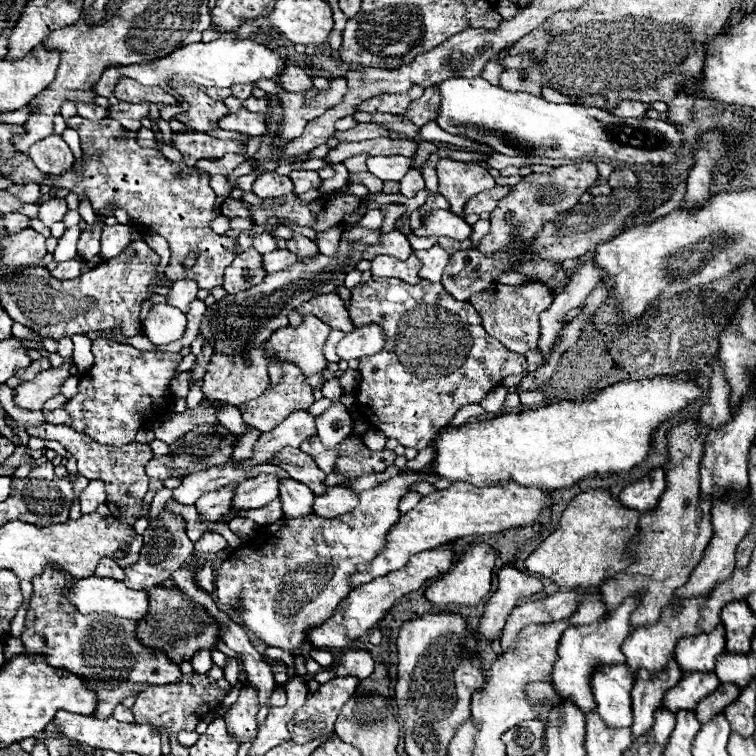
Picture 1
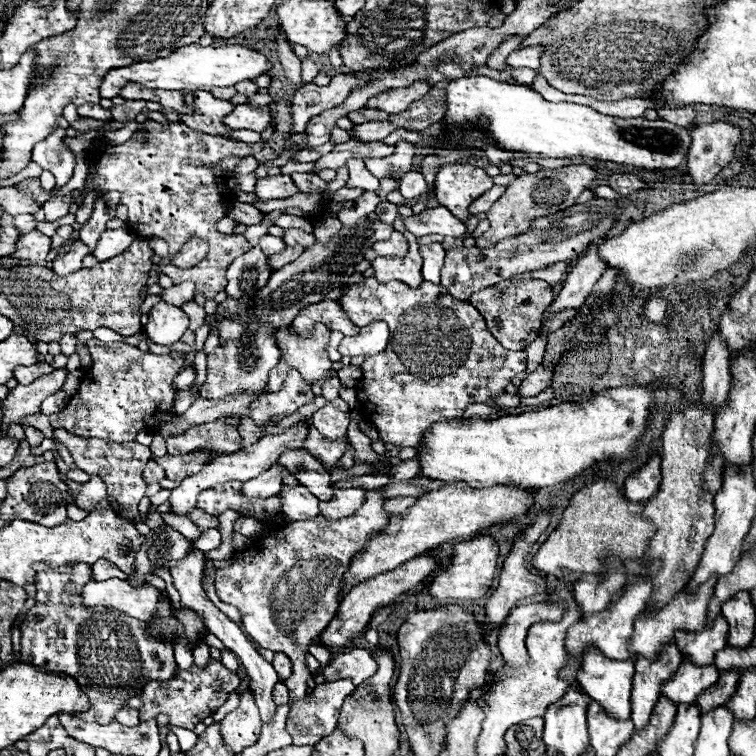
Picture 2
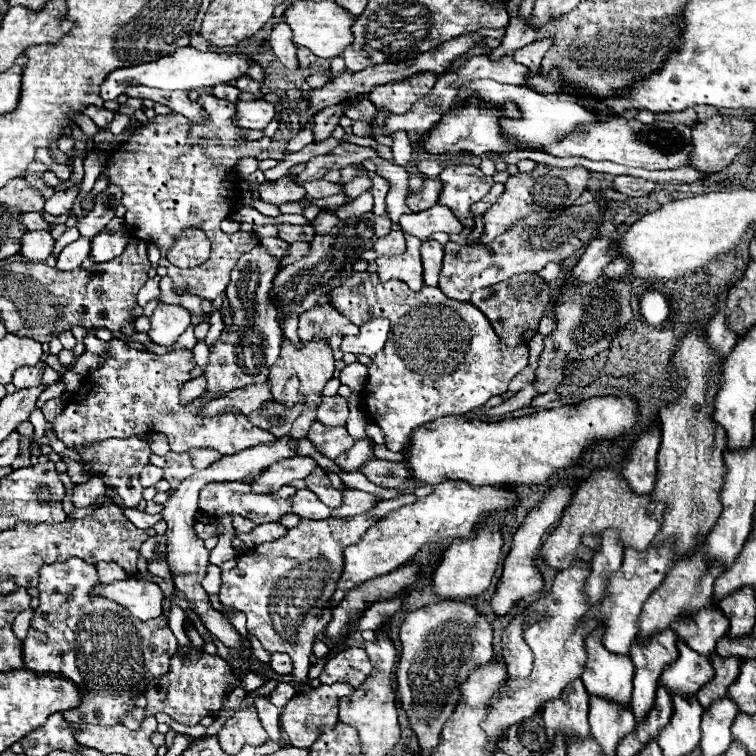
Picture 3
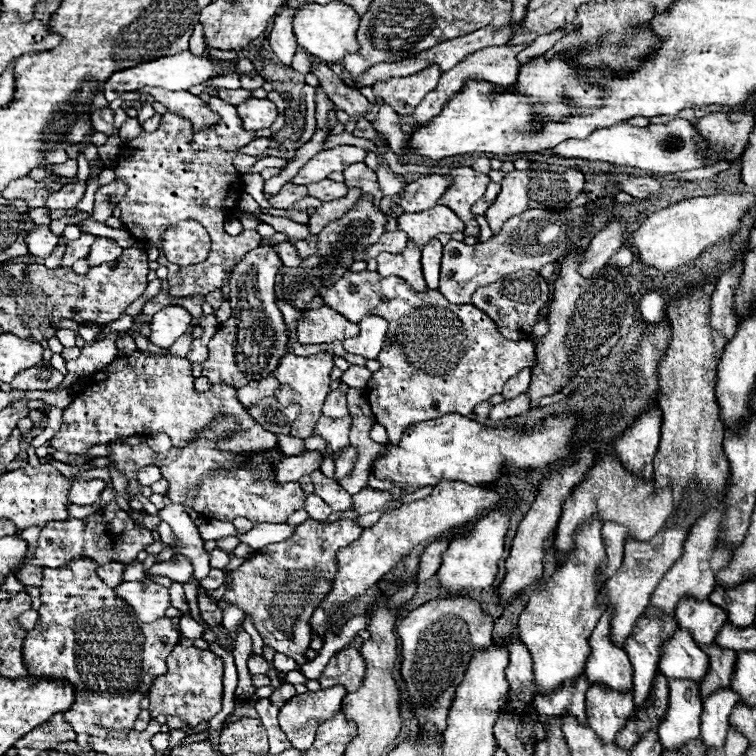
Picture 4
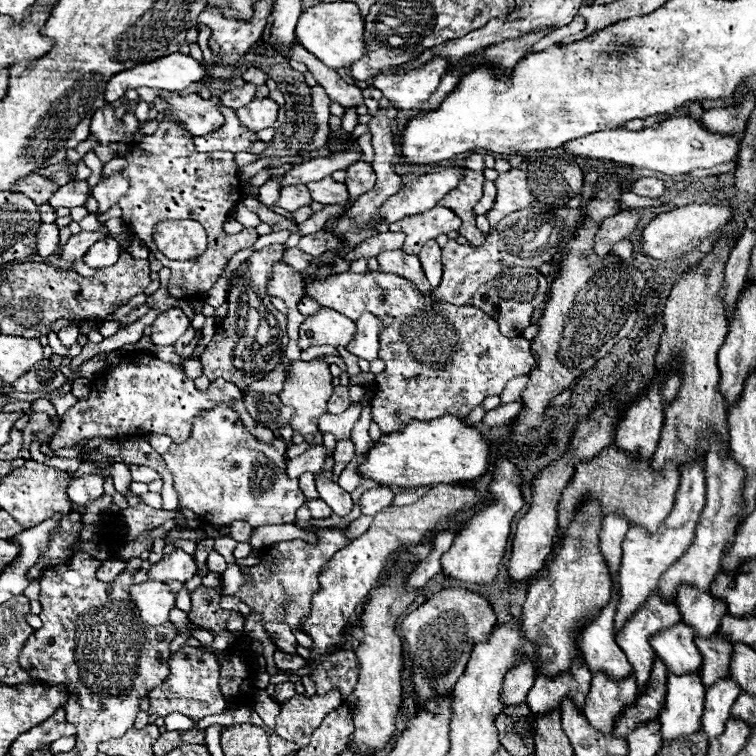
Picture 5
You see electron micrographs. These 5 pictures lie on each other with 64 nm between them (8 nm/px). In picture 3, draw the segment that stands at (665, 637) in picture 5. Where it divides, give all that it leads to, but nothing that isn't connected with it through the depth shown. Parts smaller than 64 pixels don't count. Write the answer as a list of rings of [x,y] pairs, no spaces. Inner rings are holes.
[[[678,640],[678,658],[672,660],[666,668],[664,674],[660,676],[660,682],[676,694],[682,696],[692,696],[696,694],[708,680],[714,676],[714,668],[708,658],[700,658],[700,654],[694,654],[694,650]]]

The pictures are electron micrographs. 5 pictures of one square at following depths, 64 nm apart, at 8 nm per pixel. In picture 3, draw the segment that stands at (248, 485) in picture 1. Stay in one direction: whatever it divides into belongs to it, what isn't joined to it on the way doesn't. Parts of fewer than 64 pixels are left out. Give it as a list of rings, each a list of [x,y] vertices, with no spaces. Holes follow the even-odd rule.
[[[292,456],[292,458],[284,460],[284,462],[272,464],[264,474],[260,474],[256,478],[252,488],[254,488],[256,494],[276,492],[284,484],[290,484],[294,480],[306,478],[316,466],[318,466],[316,460],[310,458],[310,456]]]

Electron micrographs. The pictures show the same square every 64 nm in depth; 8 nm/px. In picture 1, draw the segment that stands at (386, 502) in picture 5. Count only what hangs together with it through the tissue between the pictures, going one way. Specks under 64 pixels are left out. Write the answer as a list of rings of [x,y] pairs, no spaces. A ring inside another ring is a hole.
[[[332,486],[326,494],[316,496],[314,514],[320,518],[338,518],[340,514],[348,514],[358,504],[358,492],[350,488]]]

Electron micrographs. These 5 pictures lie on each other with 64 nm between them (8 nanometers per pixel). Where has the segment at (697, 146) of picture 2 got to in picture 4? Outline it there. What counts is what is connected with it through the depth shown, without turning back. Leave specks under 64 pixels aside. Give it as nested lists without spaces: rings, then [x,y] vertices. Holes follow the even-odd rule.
[[[750,108],[736,110],[736,112],[712,112],[696,122],[696,130],[700,132],[700,136],[708,142],[712,150],[722,150],[722,148],[728,150],[728,154],[724,156],[724,160],[728,162],[736,160],[742,154],[748,142],[748,134],[752,132],[752,126],[754,126],[754,112]]]

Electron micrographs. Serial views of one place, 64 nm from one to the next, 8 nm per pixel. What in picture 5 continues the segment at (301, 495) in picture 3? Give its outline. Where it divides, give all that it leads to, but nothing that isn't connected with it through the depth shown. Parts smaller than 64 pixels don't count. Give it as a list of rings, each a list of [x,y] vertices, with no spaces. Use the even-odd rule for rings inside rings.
[[[318,498],[318,500],[308,502],[306,506],[310,508],[312,518],[316,518],[316,520],[324,520],[324,518],[330,518],[330,516],[332,516],[332,510],[330,510],[330,508],[328,508],[324,502],[320,502],[320,498]]]

